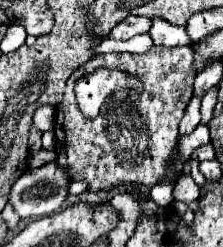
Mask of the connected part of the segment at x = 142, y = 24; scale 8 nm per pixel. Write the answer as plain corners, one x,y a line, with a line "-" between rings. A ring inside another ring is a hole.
128,16
122,22
118,22
112,32
110,38
114,40
130,40
136,34
144,34
150,30
150,18
144,16

